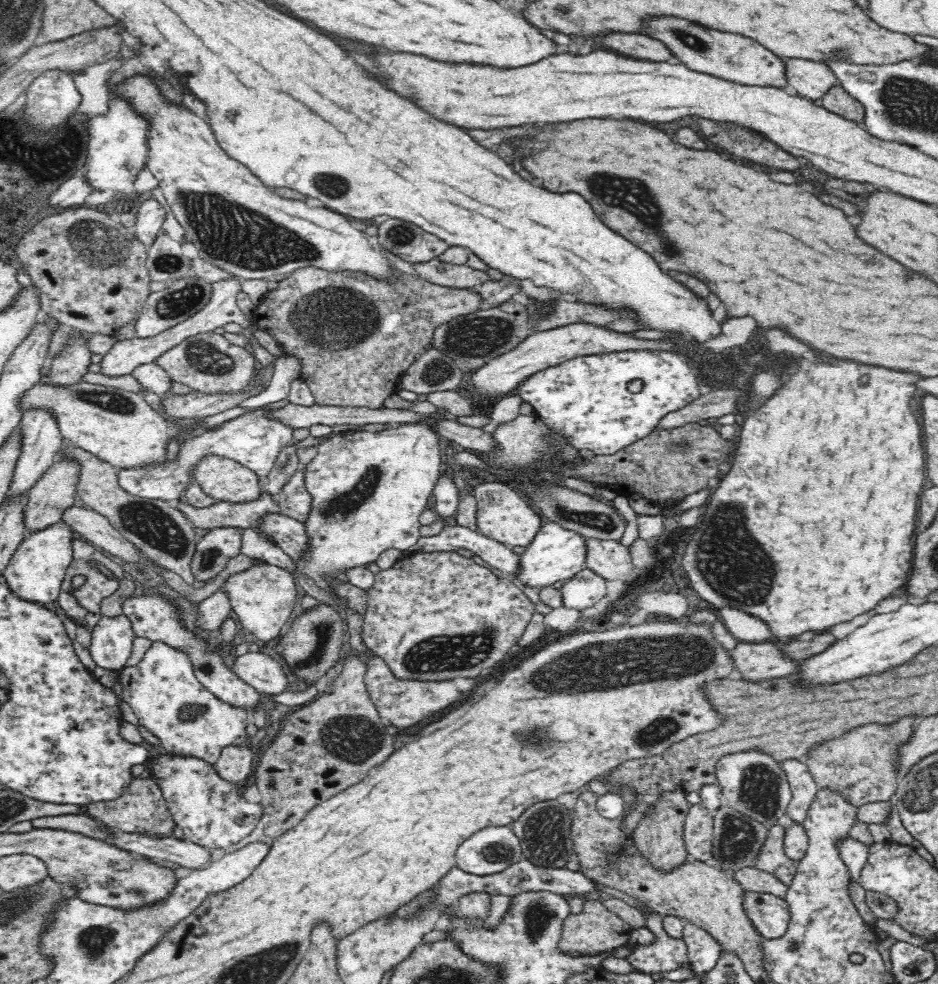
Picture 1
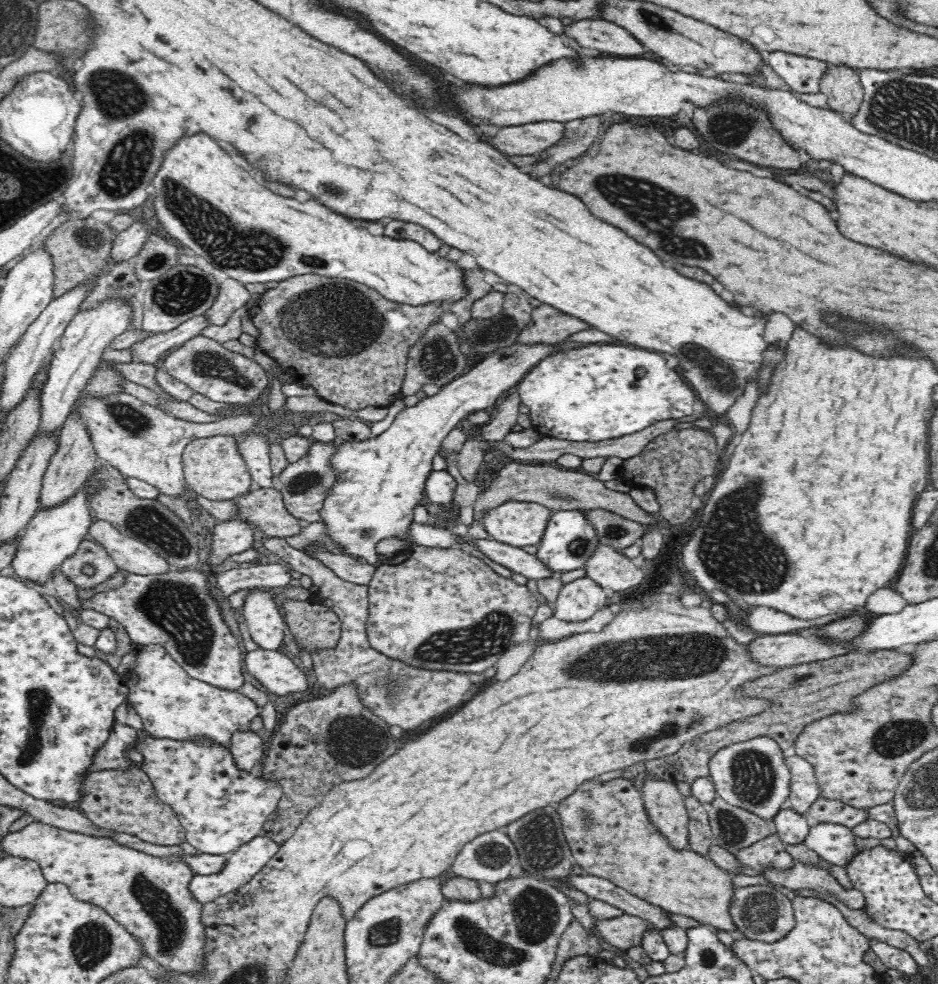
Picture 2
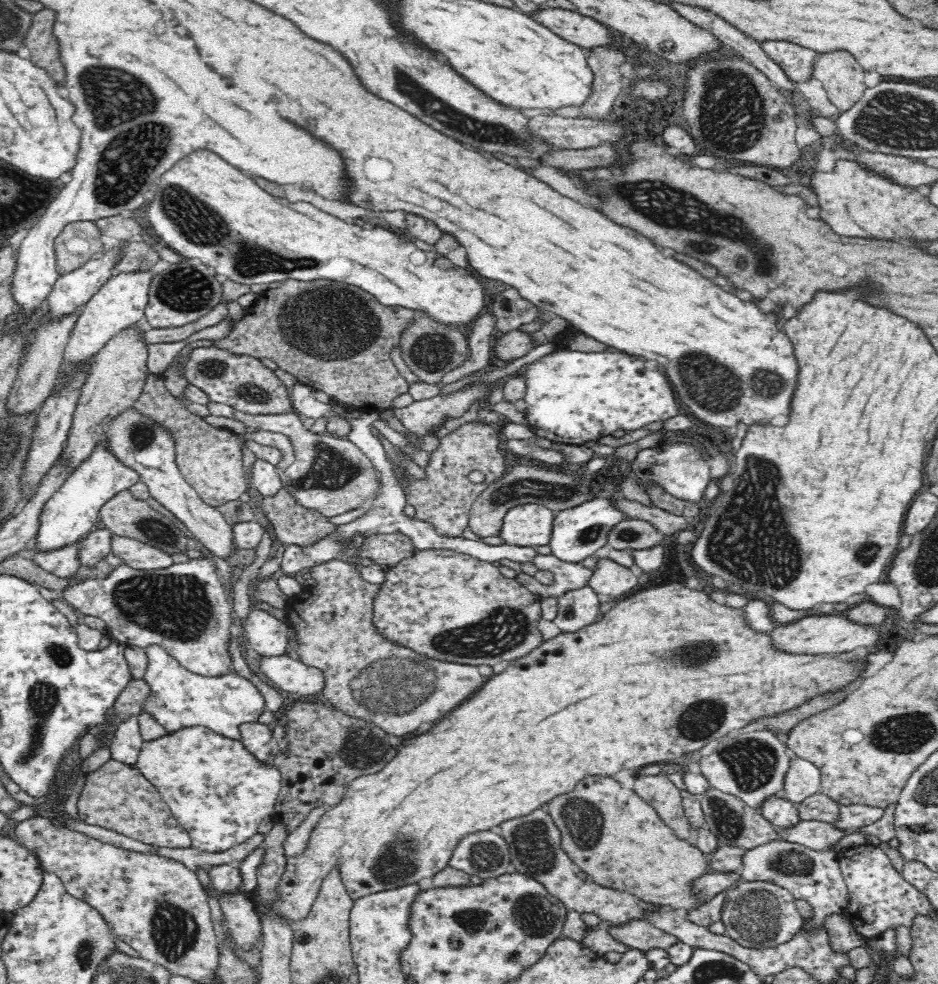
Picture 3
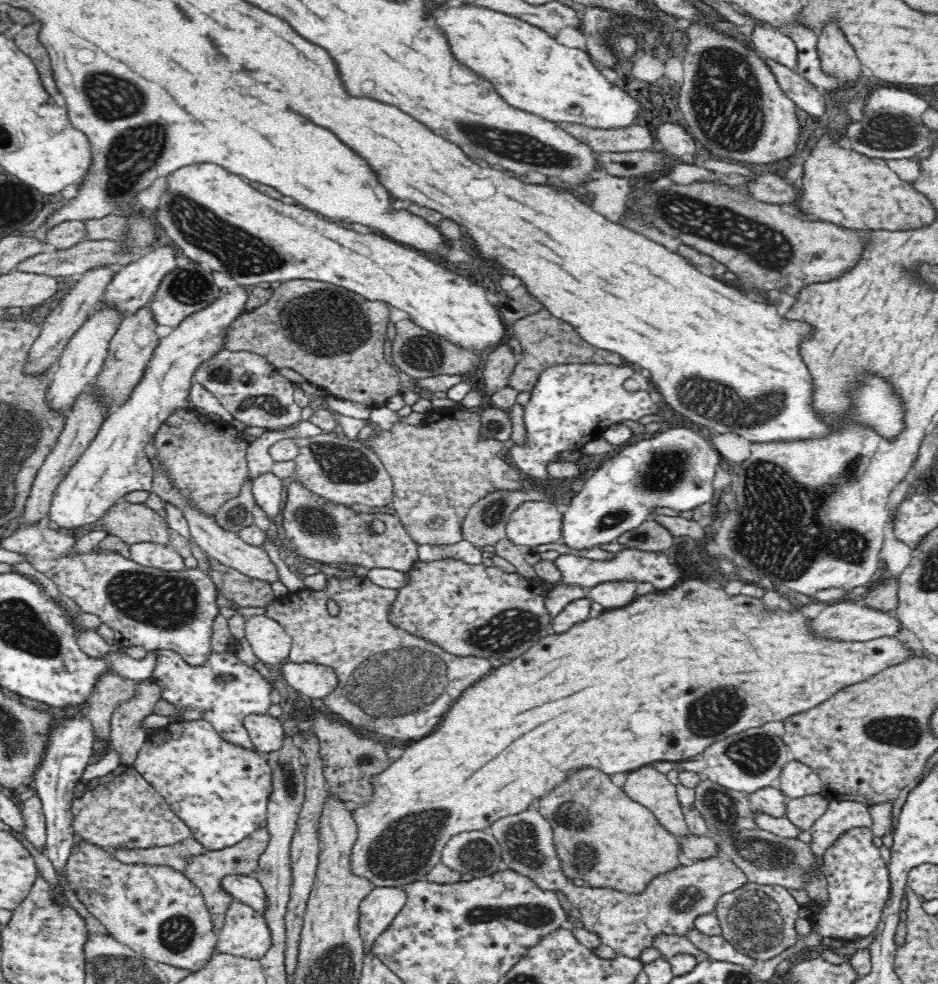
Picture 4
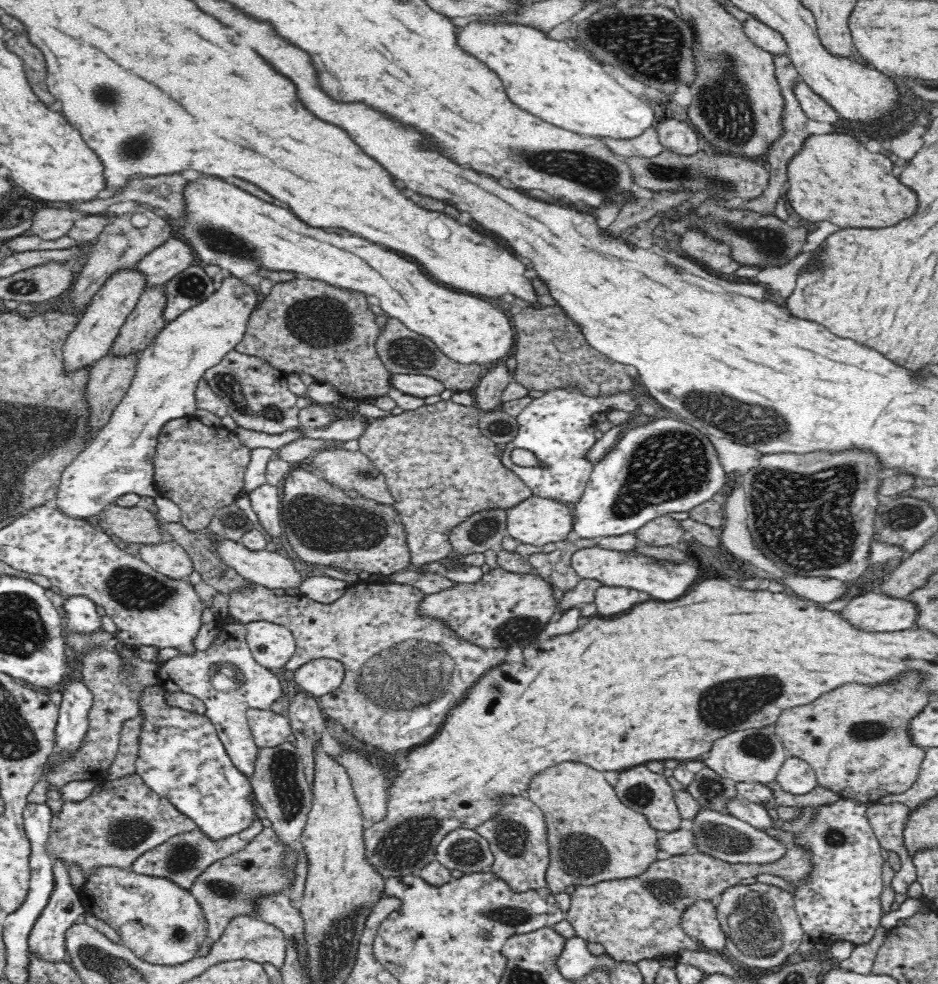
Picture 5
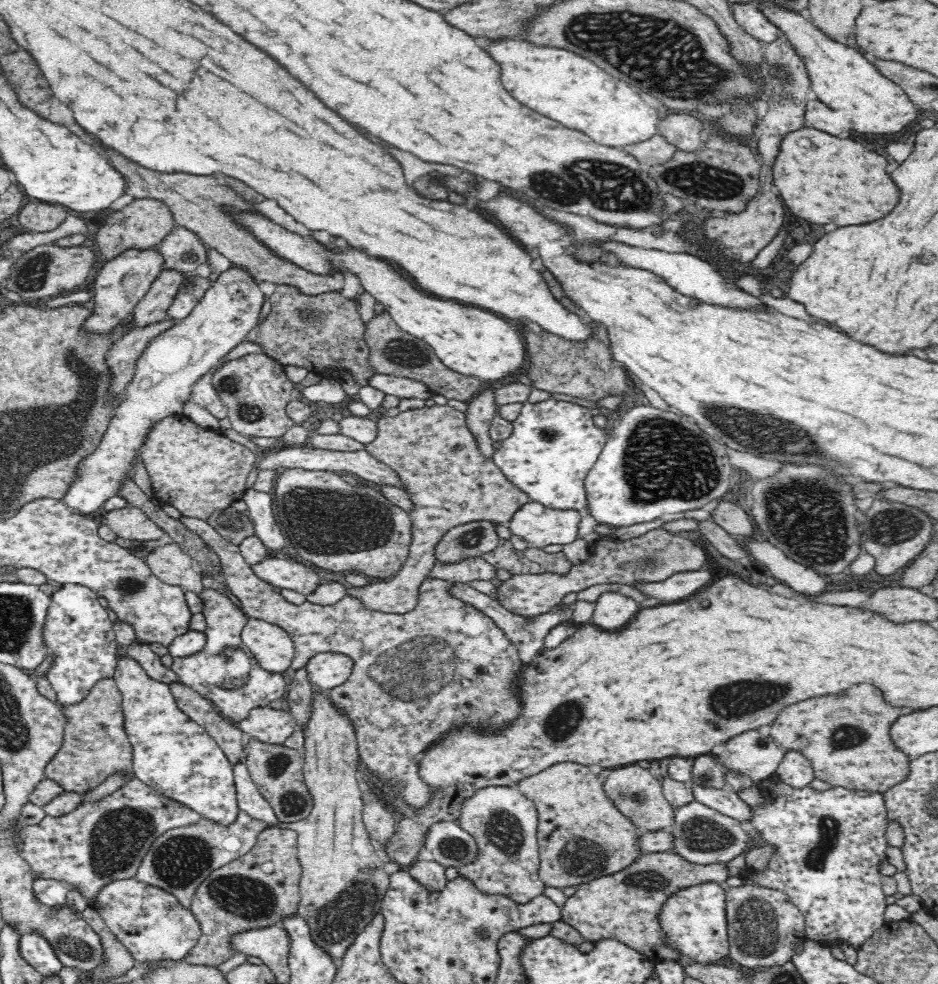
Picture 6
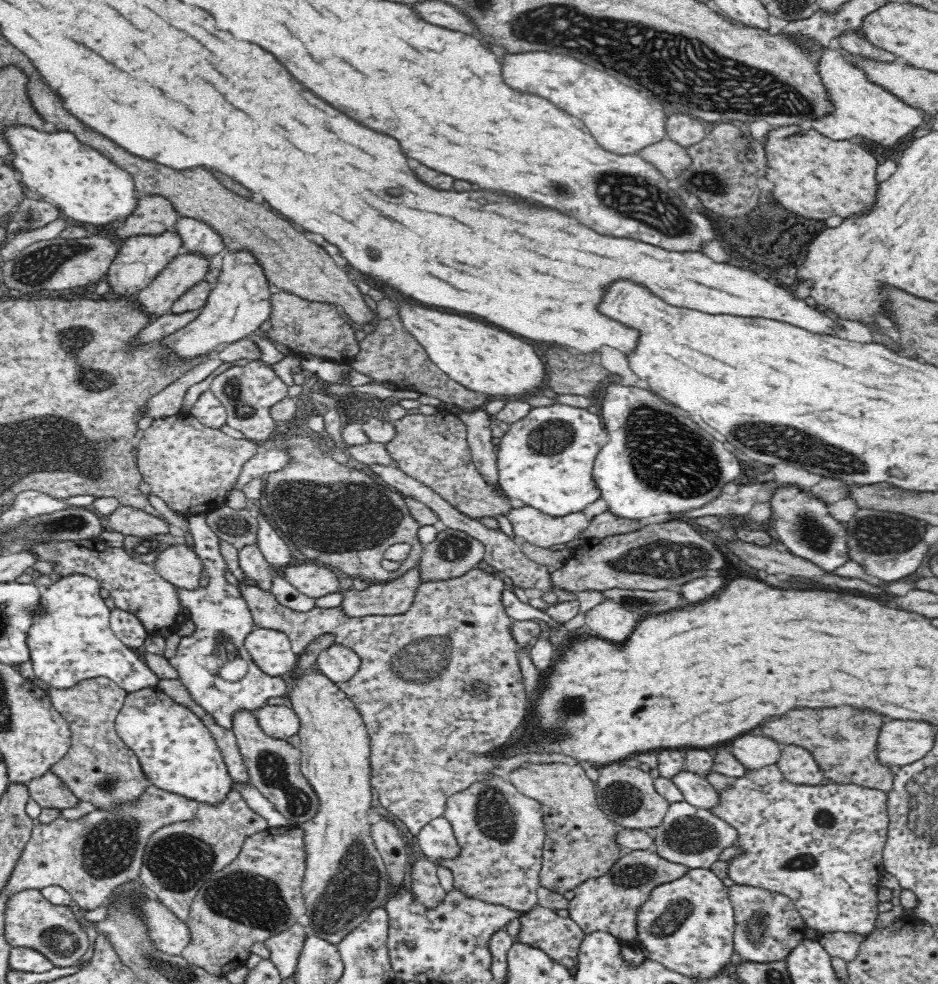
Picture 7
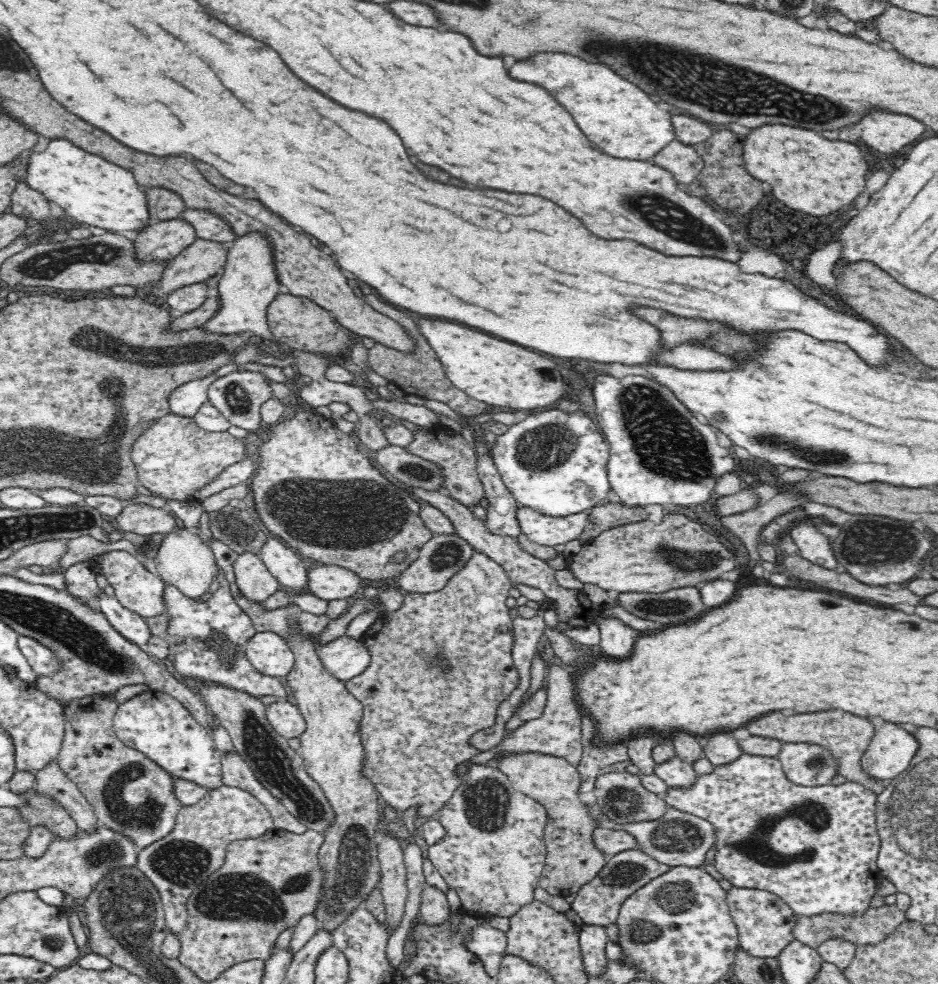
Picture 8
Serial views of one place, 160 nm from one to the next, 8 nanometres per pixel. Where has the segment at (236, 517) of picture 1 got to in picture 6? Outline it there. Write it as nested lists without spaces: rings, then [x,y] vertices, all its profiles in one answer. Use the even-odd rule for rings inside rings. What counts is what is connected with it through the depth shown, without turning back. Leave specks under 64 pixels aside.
[[[284,469],[279,472],[276,478],[275,492],[273,493],[273,502],[276,510],[276,525],[283,532],[283,536],[286,541],[292,543],[292,546],[296,549],[296,552],[307,561],[310,561],[314,566],[323,568],[326,570],[332,570],[334,572],[346,572],[347,570],[353,574],[359,574],[364,576],[371,581],[379,580],[385,581],[392,577],[396,577],[399,570],[406,560],[408,560],[410,544],[412,544],[412,538],[414,538],[414,533],[412,533],[412,518],[410,514],[406,513],[399,506],[393,505],[392,502],[384,496],[373,484],[363,484],[357,482],[354,485],[348,484],[344,479],[342,479],[336,472],[325,471],[325,470],[306,470],[306,469]]]

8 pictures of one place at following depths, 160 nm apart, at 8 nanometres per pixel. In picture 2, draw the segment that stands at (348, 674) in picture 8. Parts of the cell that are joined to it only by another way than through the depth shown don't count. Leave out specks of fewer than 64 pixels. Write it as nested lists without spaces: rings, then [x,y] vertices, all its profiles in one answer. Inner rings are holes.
[[[258,649],[248,652],[244,664],[248,674],[269,693],[288,698],[294,692],[308,690],[308,671],[301,670],[280,651]]]

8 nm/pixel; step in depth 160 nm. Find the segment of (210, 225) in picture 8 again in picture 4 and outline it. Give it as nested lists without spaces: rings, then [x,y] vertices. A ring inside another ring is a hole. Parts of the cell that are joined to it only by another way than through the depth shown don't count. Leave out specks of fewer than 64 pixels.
[[[169,245],[155,246],[138,255],[136,259],[123,266],[112,277],[112,280],[106,287],[105,293],[101,296],[100,303],[107,302],[107,304],[110,304],[111,302],[116,308],[119,308],[122,316],[136,312],[140,306],[146,306],[152,300],[151,298],[156,294],[162,279],[176,267],[178,267],[176,248]]]

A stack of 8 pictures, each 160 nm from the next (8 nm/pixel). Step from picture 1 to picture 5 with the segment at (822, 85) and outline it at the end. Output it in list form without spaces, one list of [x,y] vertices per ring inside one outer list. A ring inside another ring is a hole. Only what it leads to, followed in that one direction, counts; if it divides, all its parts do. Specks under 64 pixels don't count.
[[[750,15],[750,18],[746,18],[742,22],[742,28],[750,41],[762,50],[770,52],[773,56],[785,54],[784,52],[788,54],[788,45],[785,39],[756,17]]]

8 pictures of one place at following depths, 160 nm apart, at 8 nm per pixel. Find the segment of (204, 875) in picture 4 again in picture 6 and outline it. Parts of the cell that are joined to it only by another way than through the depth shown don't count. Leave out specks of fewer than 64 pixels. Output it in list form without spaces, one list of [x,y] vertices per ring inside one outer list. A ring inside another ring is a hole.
[[[268,826],[258,836],[248,854],[229,862],[222,868],[213,870],[196,889],[192,899],[191,911],[200,925],[200,938],[192,951],[186,956],[186,962],[193,965],[217,967],[238,953],[231,940],[247,930],[268,928],[282,924],[285,918],[298,914],[300,902],[301,866],[297,855],[297,832],[295,830]]]

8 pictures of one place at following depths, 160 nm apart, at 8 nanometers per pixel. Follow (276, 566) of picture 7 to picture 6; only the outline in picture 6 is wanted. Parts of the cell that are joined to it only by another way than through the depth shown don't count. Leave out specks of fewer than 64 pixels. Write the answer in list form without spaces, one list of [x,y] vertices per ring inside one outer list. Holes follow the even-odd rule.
[[[252,488],[244,492],[242,499],[247,504],[248,516],[253,523],[255,536],[270,553],[283,552],[286,538],[274,520],[273,497],[270,492],[258,492]]]

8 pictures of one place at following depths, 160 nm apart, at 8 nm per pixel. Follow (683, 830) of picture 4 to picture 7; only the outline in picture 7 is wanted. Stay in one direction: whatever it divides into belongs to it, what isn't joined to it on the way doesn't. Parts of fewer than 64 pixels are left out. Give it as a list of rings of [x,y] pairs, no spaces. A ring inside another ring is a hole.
[[[621,762],[599,767],[600,776],[595,783],[595,795],[600,810],[620,827],[627,829],[650,829],[660,826],[666,816],[669,803],[656,792],[650,773],[638,767],[622,765]]]

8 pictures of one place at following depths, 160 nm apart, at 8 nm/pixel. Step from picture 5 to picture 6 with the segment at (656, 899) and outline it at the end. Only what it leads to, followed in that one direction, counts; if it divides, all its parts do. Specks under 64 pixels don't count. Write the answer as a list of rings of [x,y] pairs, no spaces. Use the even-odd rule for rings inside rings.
[[[669,851],[640,853],[625,869],[575,885],[575,894],[568,897],[561,908],[562,918],[550,922],[548,935],[577,947],[585,941],[594,943],[602,938],[614,939],[644,954],[650,962],[666,959],[678,961],[680,953],[662,941],[664,933],[658,923],[662,904],[680,888],[702,882],[725,884],[727,878],[728,868],[721,863],[694,864]]]

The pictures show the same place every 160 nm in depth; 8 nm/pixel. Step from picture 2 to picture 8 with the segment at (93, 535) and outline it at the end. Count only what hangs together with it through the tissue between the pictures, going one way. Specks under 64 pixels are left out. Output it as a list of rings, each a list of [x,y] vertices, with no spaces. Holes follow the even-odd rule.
[[[186,528],[168,533],[152,561],[156,574],[165,585],[174,586],[188,598],[203,596],[210,589],[214,578],[220,579],[222,576],[210,546],[198,533]]]

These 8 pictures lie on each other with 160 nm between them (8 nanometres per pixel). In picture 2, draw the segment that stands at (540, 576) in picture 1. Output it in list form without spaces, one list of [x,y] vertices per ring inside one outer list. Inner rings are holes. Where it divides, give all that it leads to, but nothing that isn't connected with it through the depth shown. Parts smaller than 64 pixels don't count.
[[[560,510],[553,512],[548,520],[546,532],[542,536],[536,556],[550,570],[556,570],[556,573],[566,573],[584,567],[588,558],[596,552],[599,544],[596,529],[588,519],[588,510]]]

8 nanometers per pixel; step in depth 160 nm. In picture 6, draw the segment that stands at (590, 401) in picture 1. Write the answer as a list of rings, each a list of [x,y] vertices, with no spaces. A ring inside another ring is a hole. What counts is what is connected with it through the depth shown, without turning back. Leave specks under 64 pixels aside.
[[[550,399],[542,402],[526,402],[521,406],[517,419],[512,422],[512,434],[501,440],[500,447],[493,454],[496,467],[504,477],[528,495],[528,500],[540,503],[551,510],[580,511],[588,506],[584,481],[607,440],[604,428],[598,427],[592,420],[590,408],[577,403]]]

